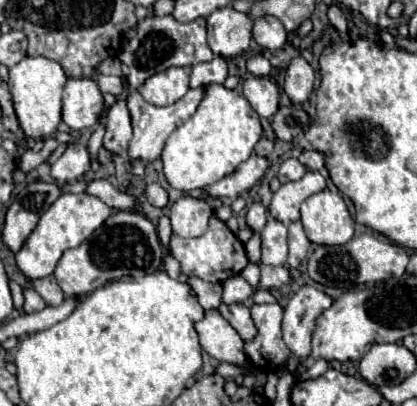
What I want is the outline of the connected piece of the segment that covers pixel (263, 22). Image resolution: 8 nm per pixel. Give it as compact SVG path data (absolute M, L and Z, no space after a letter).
M262 16L254 20L254 30L252 30L252 38L268 50L274 48L282 48L286 42L286 30L284 26L280 26L278 18L272 16Z

